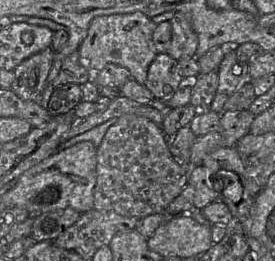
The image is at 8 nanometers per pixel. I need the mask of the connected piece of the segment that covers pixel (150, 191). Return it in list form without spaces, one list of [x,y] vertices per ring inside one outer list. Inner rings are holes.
[[[139,115],[121,116],[97,148],[94,209],[135,218],[164,213],[188,184],[188,171],[173,158],[160,125]]]

